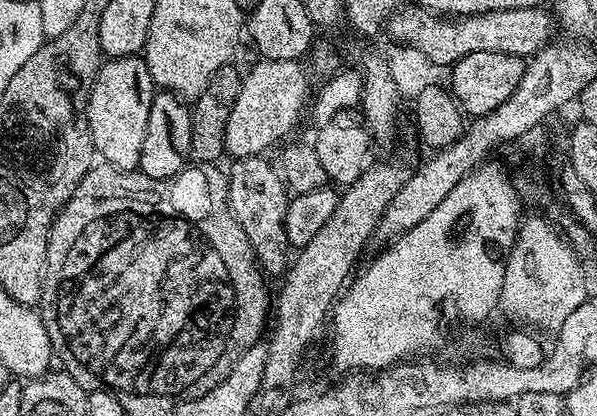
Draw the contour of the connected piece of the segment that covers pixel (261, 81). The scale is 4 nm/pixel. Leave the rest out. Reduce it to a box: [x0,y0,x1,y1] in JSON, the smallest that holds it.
[224,58,312,160]

